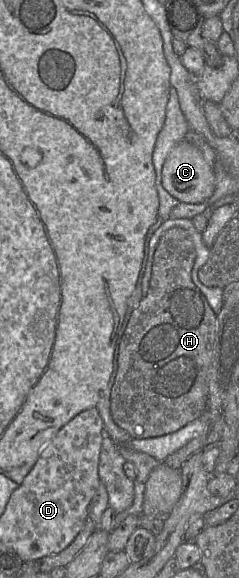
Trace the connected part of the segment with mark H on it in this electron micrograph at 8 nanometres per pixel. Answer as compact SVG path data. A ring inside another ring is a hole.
M179 227L169 228L163 233L163 235L161 236L161 238L155 248L153 256L148 255L148 246L147 246L146 275L145 275L144 279L148 279L148 277L149 277L148 290L142 296L137 307L133 310L126 327L123 328L122 331L120 331L120 337L118 338L118 348L117 348L117 372L116 372L115 382L112 386L111 395L110 395L110 414L111 414L113 421L115 422L116 425L118 425L120 428L125 430L132 438L147 439L147 438L154 438L154 437L159 437L159 436L164 436L164 435L167 435L170 433L174 433L174 432L178 431L179 429L181 429L182 427L189 424L190 422L200 418L202 416L203 412L206 410L206 403L207 403L207 397L208 397L208 371L211 366L211 363L213 360L213 355L214 355L214 348L215 348L215 341L216 341L216 334L217 334L217 315L215 314L215 312L211 308L205 295L200 291L200 289L192 281L191 272L192 272L192 268L195 263L195 259L196 259L196 251L195 251L193 241L191 239L190 235L184 229L179 228Z

